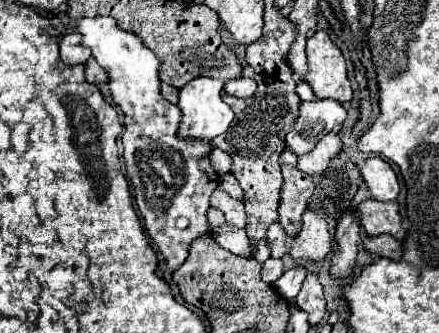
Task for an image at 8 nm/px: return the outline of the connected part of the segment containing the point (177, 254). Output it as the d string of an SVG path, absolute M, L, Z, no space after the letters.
M94 17L94 19L78 19L76 31L82 35L82 45L92 49L94 59L108 71L110 75L110 93L114 97L114 103L122 109L124 117L124 133L122 133L122 145L124 145L124 163L128 177L132 181L136 205L140 209L140 215L144 219L144 227L148 231L148 237L158 247L158 251L164 255L170 271L176 271L184 259L188 257L188 245L202 233L208 233L208 221L206 211L210 207L210 195L218 187L218 175L210 167L210 151L214 145L204 145L202 141L184 141L176 129L180 125L180 107L166 101L160 93L160 61L152 49L140 41L134 33L128 33L116 25L112 17Z

